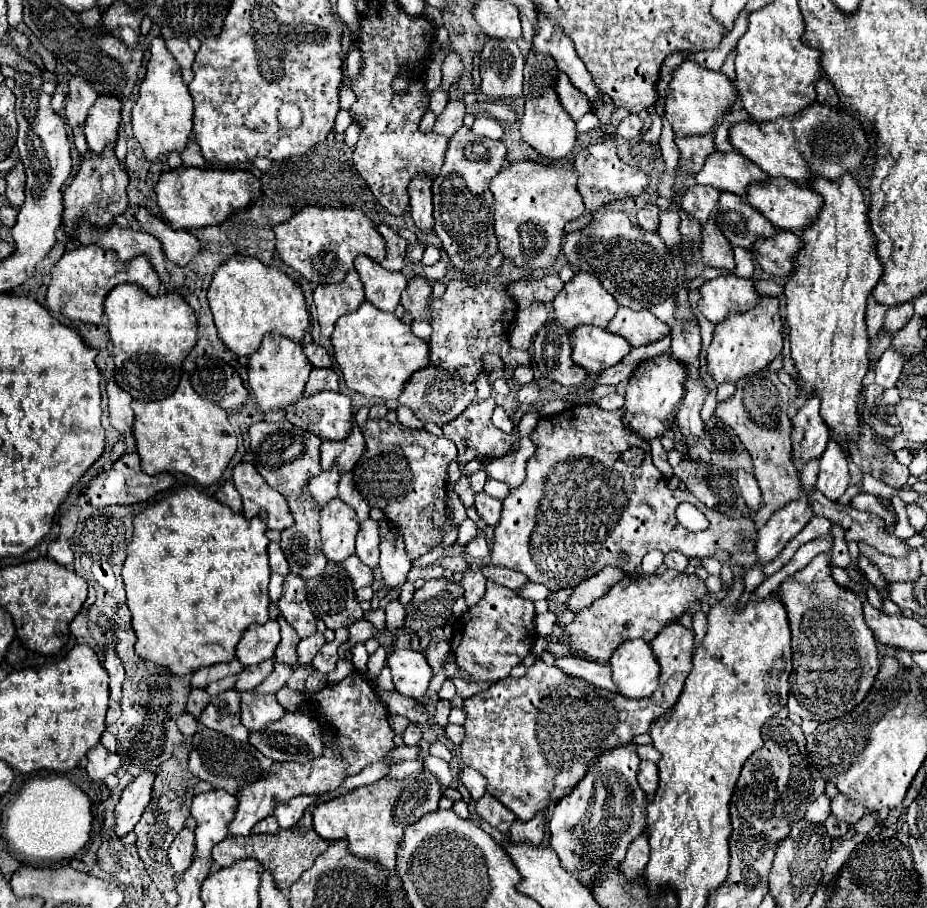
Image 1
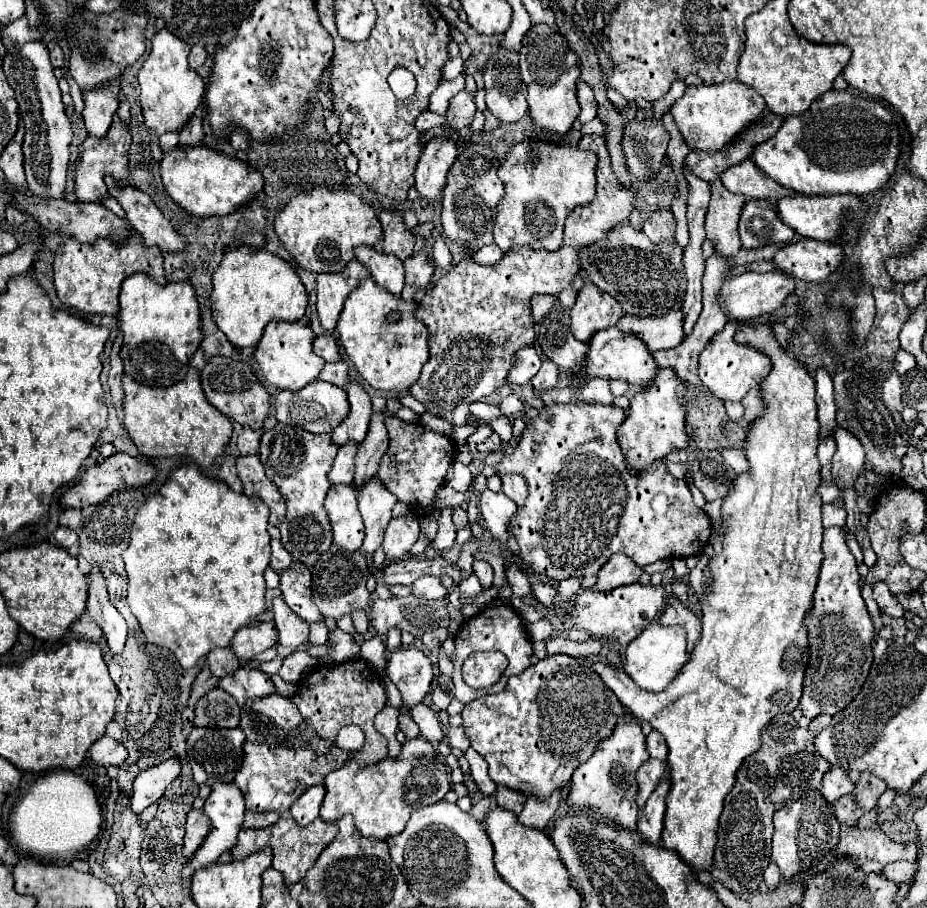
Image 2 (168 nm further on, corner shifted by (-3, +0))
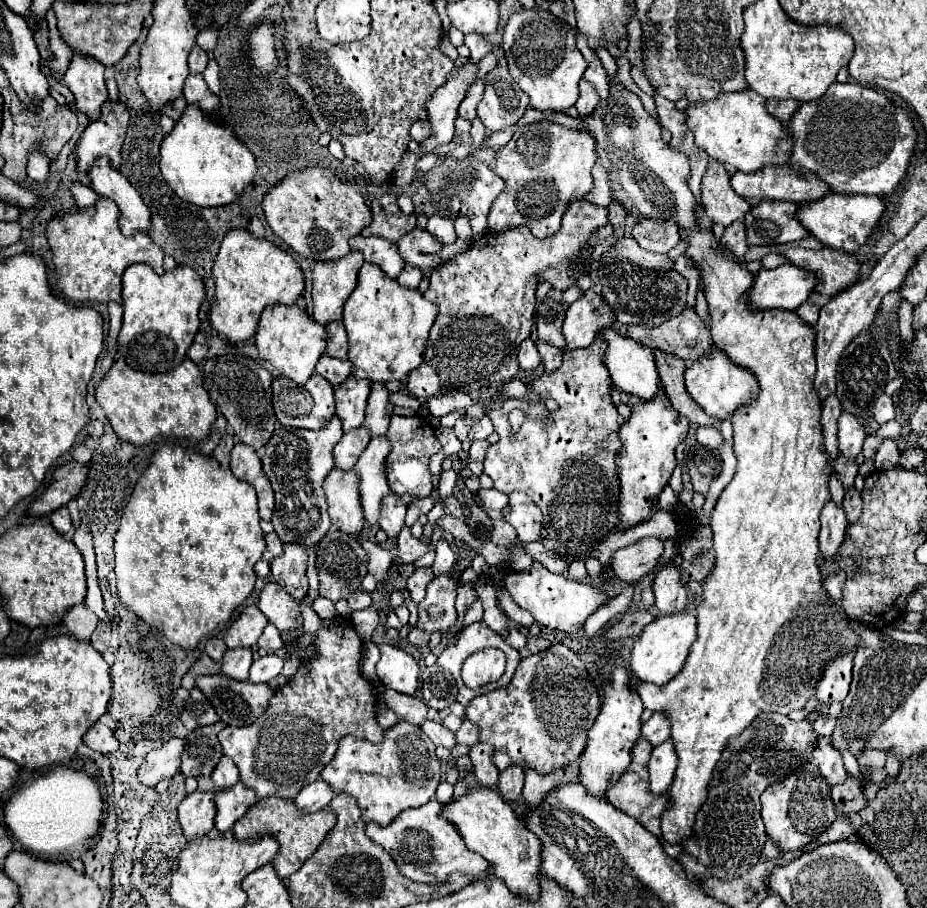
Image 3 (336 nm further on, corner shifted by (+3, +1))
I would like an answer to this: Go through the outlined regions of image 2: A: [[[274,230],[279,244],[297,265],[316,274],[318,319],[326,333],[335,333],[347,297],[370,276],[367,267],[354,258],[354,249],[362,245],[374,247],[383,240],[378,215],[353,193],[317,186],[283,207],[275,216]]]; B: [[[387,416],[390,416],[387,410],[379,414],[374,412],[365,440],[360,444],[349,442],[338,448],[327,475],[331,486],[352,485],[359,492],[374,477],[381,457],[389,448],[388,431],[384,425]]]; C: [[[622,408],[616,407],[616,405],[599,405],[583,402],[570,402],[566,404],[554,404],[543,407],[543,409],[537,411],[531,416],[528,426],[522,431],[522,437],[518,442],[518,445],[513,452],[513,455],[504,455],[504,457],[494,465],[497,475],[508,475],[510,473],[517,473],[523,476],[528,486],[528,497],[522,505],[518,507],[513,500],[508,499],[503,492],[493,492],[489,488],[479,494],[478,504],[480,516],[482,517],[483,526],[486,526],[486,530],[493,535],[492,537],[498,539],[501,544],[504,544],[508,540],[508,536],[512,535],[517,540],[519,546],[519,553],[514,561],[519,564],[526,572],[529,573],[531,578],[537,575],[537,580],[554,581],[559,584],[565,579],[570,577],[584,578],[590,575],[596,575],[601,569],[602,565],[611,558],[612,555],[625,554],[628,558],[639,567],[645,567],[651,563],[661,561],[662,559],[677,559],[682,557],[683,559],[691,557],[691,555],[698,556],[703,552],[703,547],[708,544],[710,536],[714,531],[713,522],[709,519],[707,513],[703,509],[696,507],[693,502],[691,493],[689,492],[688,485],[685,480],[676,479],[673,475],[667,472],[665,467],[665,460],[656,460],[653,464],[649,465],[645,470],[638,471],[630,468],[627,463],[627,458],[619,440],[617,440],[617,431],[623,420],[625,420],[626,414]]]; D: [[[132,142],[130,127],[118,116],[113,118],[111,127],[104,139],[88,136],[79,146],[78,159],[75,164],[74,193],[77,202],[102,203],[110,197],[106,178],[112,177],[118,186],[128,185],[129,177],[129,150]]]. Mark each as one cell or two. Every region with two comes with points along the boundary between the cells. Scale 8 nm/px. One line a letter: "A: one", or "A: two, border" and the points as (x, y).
A: two, border (353, 257), (337, 272), (318, 272), (316, 274)
B: two, border (358, 444), (353, 459), (352, 484)
C: two, border (518, 507), (506, 525), (508, 535)
D: one

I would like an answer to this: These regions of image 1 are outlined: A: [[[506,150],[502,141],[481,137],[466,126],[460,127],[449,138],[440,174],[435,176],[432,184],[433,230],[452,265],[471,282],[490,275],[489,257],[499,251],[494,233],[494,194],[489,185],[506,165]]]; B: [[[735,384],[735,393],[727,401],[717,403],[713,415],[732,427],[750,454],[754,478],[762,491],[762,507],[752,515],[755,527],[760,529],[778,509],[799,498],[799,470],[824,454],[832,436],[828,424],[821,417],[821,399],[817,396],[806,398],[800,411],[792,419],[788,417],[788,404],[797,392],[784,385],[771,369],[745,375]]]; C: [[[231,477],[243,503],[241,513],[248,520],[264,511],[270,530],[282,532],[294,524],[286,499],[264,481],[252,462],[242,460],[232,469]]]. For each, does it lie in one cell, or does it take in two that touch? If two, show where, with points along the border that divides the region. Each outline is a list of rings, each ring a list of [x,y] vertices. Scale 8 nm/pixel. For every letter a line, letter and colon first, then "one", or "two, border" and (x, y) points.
A: one
B: two, border (791, 419), (790, 446), (792, 451), (790, 459), (798, 470)
C: one

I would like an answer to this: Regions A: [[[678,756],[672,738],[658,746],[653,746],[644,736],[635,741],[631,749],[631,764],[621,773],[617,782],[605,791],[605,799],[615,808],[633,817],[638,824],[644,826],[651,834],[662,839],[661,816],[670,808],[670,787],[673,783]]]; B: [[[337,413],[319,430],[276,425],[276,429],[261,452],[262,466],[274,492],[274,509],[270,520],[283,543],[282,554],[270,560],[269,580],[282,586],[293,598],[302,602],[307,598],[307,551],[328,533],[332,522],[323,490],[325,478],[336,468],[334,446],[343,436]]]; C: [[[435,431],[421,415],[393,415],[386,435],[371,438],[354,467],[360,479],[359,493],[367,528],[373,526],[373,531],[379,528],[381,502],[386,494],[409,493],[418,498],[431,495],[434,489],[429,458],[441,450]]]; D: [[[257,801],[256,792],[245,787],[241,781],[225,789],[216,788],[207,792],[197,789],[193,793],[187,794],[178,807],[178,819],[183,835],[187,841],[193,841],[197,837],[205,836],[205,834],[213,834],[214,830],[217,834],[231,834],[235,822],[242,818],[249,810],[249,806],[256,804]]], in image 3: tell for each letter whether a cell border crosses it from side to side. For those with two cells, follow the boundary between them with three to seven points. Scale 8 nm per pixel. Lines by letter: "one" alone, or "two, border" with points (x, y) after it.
A: two, border (654, 747), (650, 751), (647, 763), (649, 788), (655, 793), (669, 791)
B: two, border (283, 543), (297, 541), (307, 549)
C: two, border (386, 435), (391, 448), (386, 457), (385, 472), (387, 485), (391, 491)
D: two, border (215, 790), (213, 798), (216, 809), (214, 818), (215, 829)

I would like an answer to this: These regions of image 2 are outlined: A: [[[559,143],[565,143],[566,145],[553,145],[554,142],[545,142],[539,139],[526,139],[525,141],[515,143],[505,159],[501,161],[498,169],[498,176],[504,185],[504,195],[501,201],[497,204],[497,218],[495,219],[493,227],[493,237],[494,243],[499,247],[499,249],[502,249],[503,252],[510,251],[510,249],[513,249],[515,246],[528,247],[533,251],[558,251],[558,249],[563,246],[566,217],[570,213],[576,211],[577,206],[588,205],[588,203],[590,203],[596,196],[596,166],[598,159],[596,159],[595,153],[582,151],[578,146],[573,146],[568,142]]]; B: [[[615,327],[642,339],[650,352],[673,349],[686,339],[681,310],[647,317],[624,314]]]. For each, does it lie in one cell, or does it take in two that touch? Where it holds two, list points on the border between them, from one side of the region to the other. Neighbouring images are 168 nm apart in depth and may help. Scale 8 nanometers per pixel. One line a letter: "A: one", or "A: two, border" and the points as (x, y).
A: one
B: one

